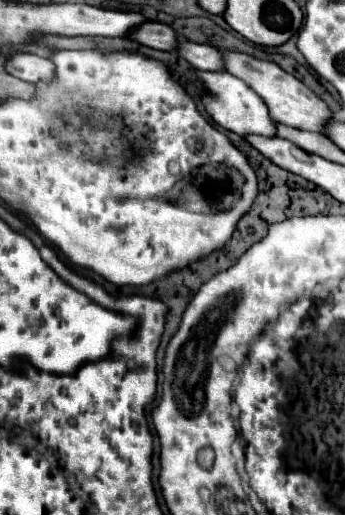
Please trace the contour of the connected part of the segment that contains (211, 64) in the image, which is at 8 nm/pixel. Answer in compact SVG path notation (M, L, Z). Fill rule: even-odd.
M188 41L188 45L184 45L184 49L180 49L178 55L182 55L190 65L202 71L226 71L224 55L212 45L200 45Z

